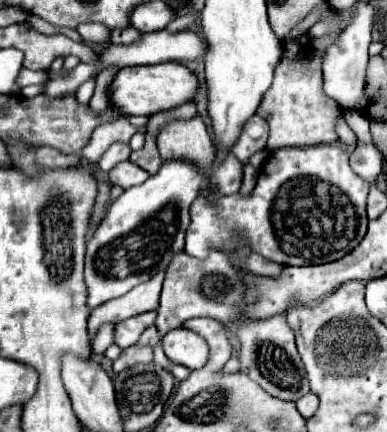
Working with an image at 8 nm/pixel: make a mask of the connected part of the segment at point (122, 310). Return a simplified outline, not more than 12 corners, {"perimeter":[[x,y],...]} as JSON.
{"perimeter":[[165,271],[93,309],[91,337],[103,323],[155,311]]}

